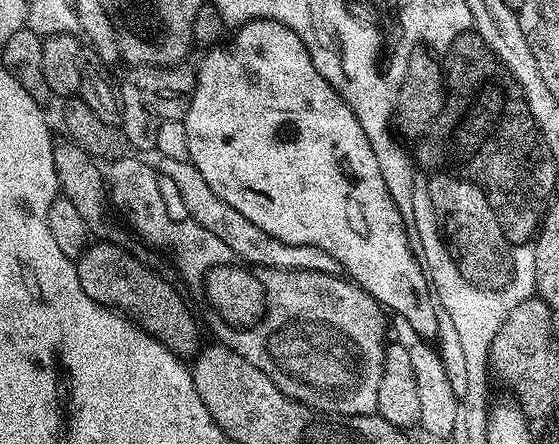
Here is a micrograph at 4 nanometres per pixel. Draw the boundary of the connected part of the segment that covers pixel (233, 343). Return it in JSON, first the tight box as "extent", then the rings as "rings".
{"extent":[209,266,387,416],"rings":[[[266,266],[260,267],[256,271],[259,284],[263,284],[265,293],[265,314],[260,322],[255,326],[238,328],[225,322],[221,317],[212,315],[209,326],[216,338],[222,345],[233,350],[243,360],[255,364],[259,372],[263,372],[272,382],[277,385],[289,398],[294,398],[296,402],[301,402],[305,406],[310,406],[312,410],[318,411],[326,416],[340,416],[342,414],[375,414],[377,413],[377,401],[379,400],[379,380],[383,376],[383,364],[385,363],[385,347],[387,345],[387,314],[381,305],[376,302],[367,291],[352,281],[344,282],[341,276],[334,274],[319,274],[317,272],[307,272],[306,270],[272,270]]]}

